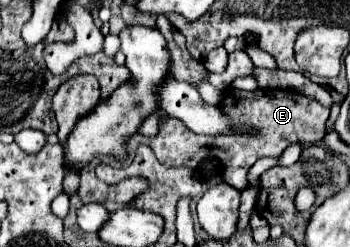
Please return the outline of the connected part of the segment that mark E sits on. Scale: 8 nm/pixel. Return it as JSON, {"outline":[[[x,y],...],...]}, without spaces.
{"outline":[[[250,90],[242,92],[240,96],[224,98],[218,108],[232,120],[232,124],[252,124],[252,128],[260,128],[260,136],[198,136],[188,130],[186,124],[180,124],[180,120],[160,116],[158,134],[146,138],[146,142],[164,166],[198,168],[204,158],[218,160],[224,168],[224,182],[236,190],[244,190],[248,186],[246,174],[258,158],[280,158],[284,148],[294,142],[320,142],[326,134],[326,120],[330,114],[330,110],[316,98],[296,90]]]}

